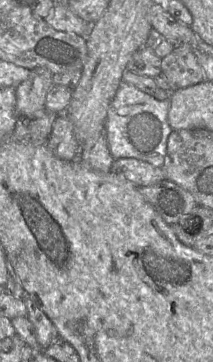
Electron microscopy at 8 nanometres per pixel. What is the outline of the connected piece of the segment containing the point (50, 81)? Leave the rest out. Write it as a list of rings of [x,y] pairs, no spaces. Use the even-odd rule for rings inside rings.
[[[44,68],[31,70],[30,76],[16,87],[16,108],[19,117],[35,119],[46,109],[46,98],[56,84],[57,76]]]

